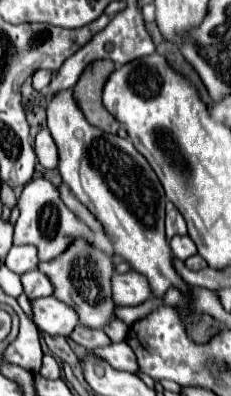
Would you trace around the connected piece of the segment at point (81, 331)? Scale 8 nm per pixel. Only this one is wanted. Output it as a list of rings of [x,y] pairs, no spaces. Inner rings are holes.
[[[77,325],[71,339],[79,345],[83,345],[85,349],[97,349],[101,345],[111,345],[111,339],[107,337],[107,333],[103,329],[89,329],[85,325]]]

